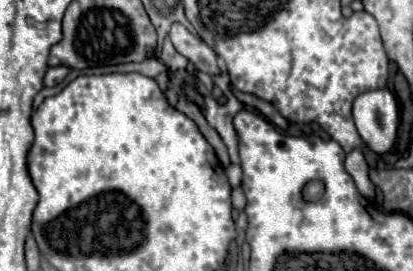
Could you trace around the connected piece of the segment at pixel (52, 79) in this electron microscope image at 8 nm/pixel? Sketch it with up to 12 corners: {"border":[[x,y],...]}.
{"border":[[67,66],[49,68],[45,86],[55,86],[67,76]]}

